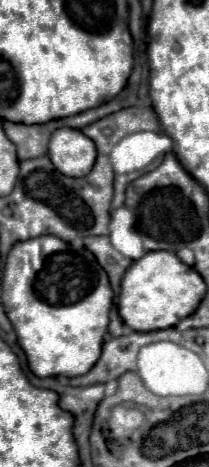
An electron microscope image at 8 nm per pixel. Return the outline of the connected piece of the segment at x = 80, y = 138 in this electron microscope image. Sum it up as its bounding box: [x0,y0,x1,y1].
[48,128,96,178]

